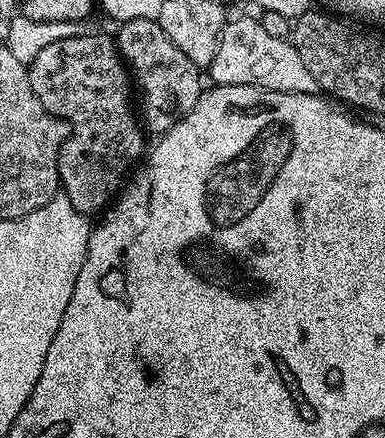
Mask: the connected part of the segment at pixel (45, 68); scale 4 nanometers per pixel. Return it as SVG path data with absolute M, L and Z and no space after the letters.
M88 33L65 37L64 40L55 41L53 45L41 49L29 64L29 70L31 88L33 93L37 93L37 101L41 101L41 105L45 105L49 113L53 113L58 119L64 119L69 128L67 139L59 150L59 181L65 198L82 215L94 216L94 211L102 212L120 194L125 180L145 155L145 131L136 112L135 115L131 112L133 76L112 36L110 39L107 35Z

